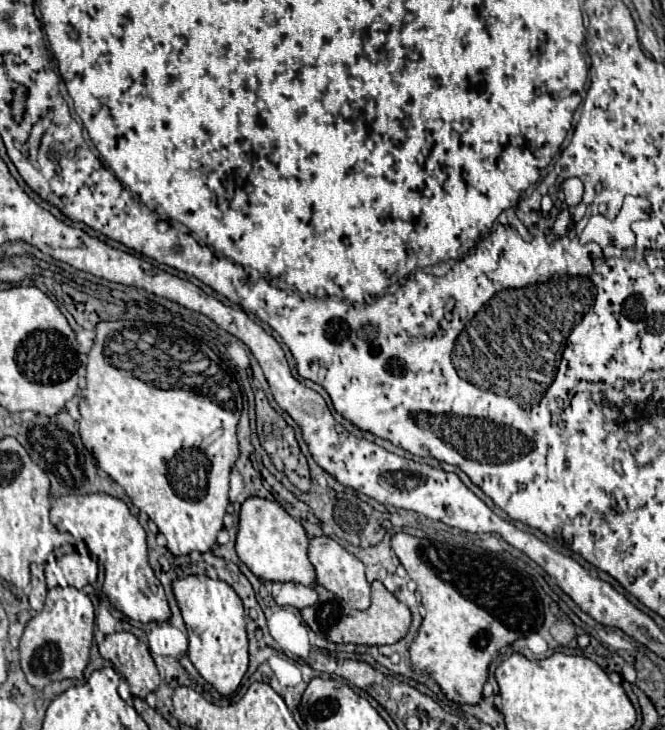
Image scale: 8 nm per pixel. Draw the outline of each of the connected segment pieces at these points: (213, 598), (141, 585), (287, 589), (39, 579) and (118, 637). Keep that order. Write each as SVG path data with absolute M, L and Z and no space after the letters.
M189 575L185 579L175 579L173 593L187 625L189 661L195 665L201 677L211 683L221 695L231 695L239 687L249 663L245 611L239 595L225 581L211 579L207 575Z
M89 493L89 495L65 495L53 501L50 520L60 532L69 531L79 535L89 551L105 567L103 591L111 605L125 613L133 621L141 623L163 623L169 621L171 609L167 605L163 587L155 577L147 561L147 535L137 517L131 515L129 507L107 493Z
M283 583L281 587L281 593L275 597L277 605L291 605L291 607L297 607L297 609L305 609L305 607L311 607L311 605L317 605L319 597L317 597L317 591L313 587L305 587L301 583Z
M33 563L30 568L31 581L29 585L31 586L31 591L29 591L29 603L31 603L31 609L41 611L45 595L47 595L47 586L45 577L43 577L44 565L35 564Z
M123 631L107 635L99 645L99 653L129 681L129 689L135 697L145 699L159 685L159 673L149 647L133 633Z

